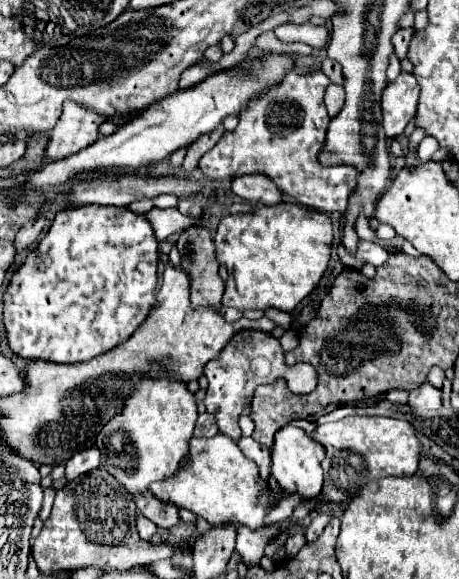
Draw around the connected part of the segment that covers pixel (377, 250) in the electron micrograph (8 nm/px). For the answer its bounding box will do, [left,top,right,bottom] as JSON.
[338,241,388,269]

